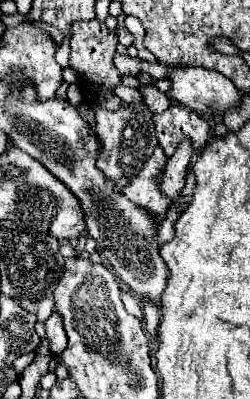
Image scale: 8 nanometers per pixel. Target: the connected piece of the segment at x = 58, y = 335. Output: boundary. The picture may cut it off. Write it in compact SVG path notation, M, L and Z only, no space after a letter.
M53 312L53 316L47 318L45 328L47 328L47 338L51 340L51 352L61 354L67 346L67 334L63 330L63 318L57 312Z

